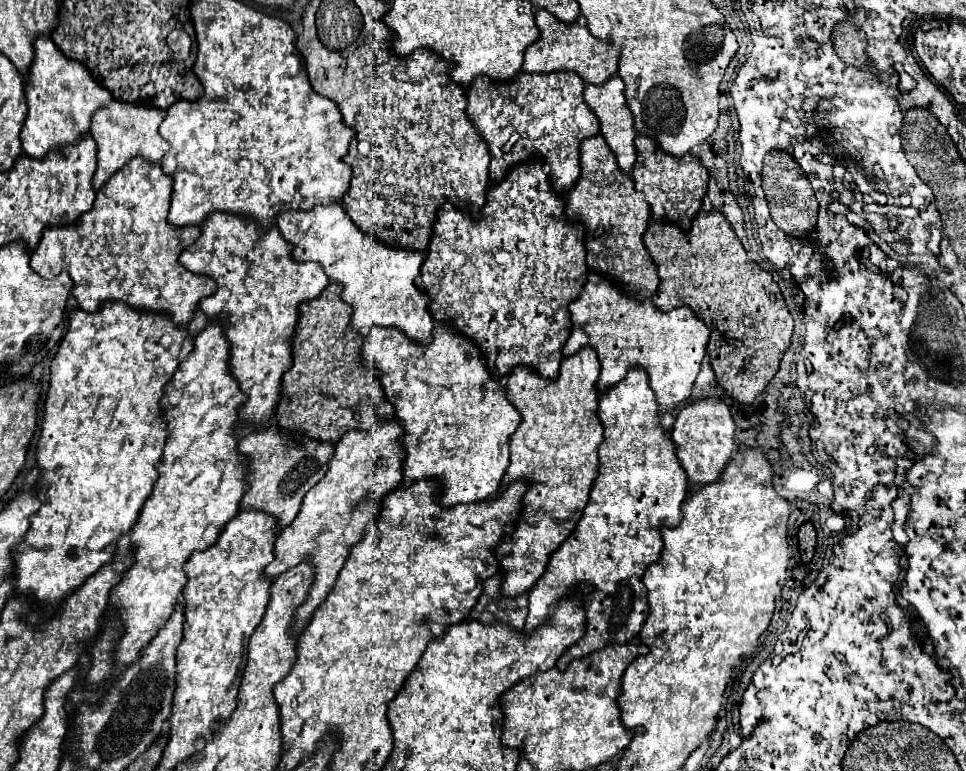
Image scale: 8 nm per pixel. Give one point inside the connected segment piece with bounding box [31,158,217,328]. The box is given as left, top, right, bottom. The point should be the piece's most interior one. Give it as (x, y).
(123, 249)

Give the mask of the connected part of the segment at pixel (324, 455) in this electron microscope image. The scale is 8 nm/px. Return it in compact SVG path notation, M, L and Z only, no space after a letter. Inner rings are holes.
M275 426L265 432L251 432L239 442L239 454L249 460L245 476L249 490L241 498L239 510L261 510L271 514L279 524L277 534L295 520L305 492L325 476L327 462L335 450L333 444L315 444L315 440L307 442L305 438L301 444L303 446L291 444Z

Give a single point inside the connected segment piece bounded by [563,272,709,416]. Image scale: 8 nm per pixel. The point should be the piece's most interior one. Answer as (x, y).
(626, 334)

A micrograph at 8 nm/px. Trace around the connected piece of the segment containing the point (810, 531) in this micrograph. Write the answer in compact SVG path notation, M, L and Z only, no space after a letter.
M805 522L801 528L799 528L799 552L801 552L801 562L807 564L811 558L813 558L813 552L815 552L815 528L811 522Z

